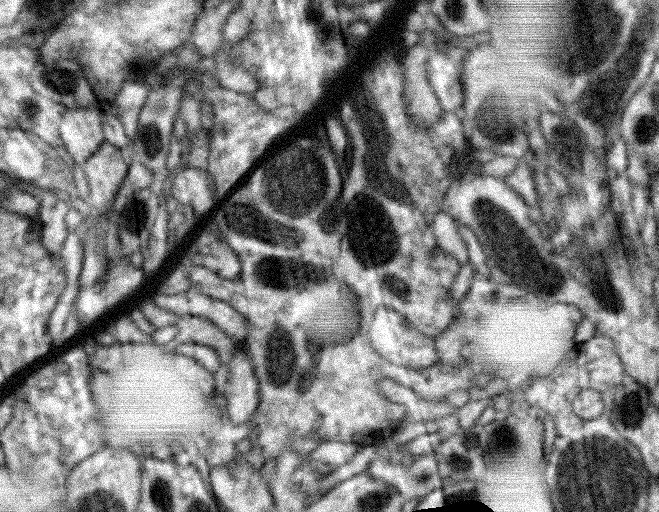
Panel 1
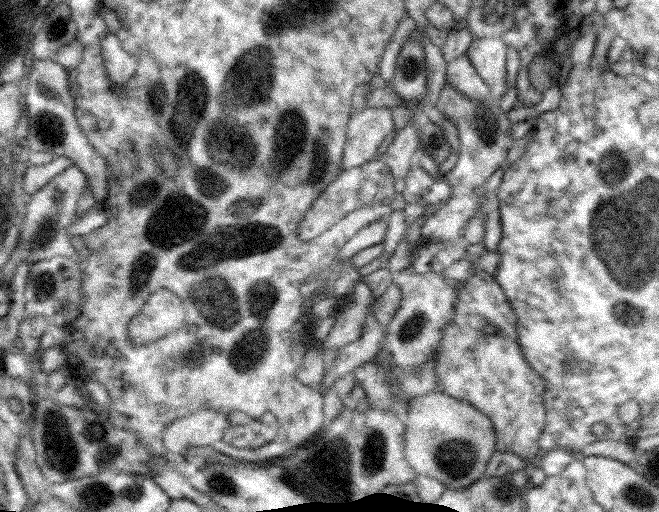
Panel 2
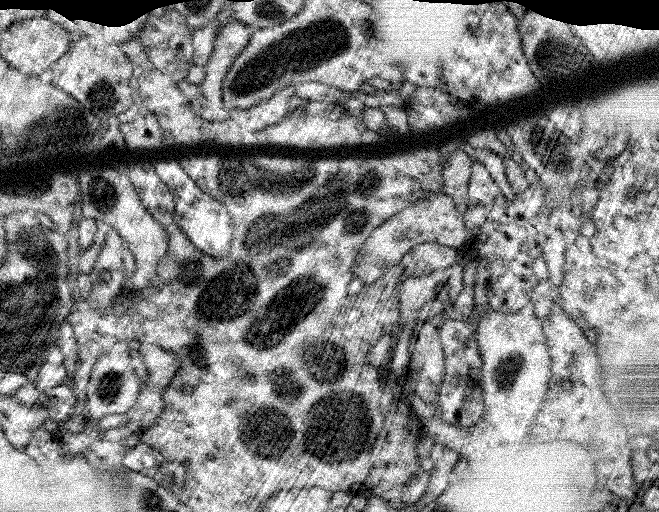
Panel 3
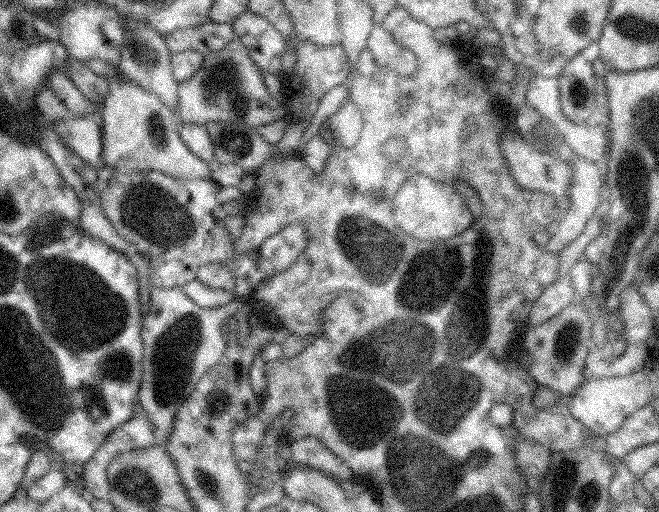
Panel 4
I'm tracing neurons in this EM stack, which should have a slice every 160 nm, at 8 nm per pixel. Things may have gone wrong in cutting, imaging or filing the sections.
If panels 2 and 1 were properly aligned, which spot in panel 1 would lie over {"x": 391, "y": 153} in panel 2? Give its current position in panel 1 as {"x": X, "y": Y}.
{"x": 175, "y": 220}

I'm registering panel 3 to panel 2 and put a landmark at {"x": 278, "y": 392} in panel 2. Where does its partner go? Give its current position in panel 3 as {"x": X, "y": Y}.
{"x": 375, "y": 476}

